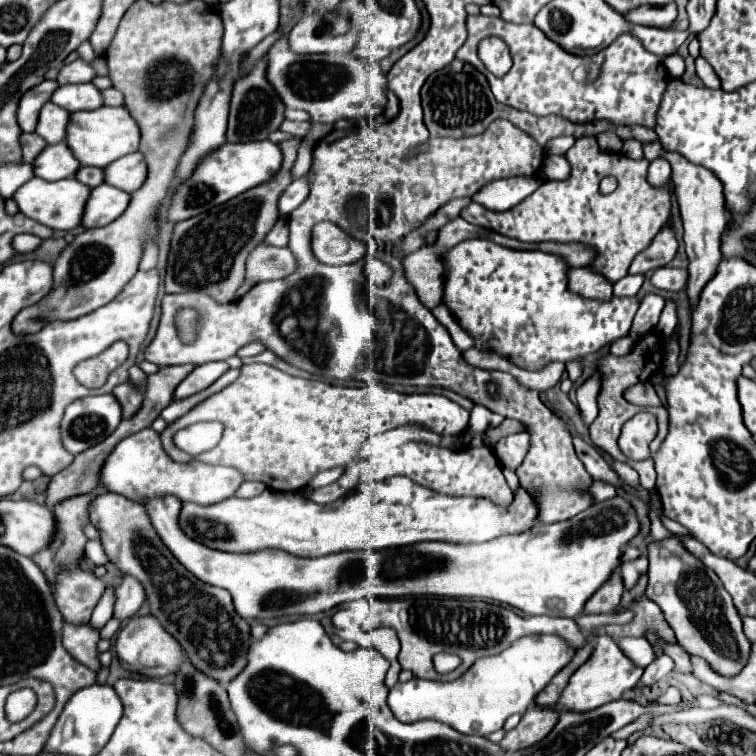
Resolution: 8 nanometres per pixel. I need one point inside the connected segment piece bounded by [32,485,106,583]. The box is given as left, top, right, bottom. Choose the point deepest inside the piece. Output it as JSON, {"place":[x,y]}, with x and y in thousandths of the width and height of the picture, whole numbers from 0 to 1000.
{"place":[94,681]}

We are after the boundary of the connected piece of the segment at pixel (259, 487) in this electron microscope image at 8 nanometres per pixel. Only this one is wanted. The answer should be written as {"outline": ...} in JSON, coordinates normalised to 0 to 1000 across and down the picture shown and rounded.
{"outline":[[[320,639],[312,649],[312,657],[320,657],[320,660],[328,660],[328,657],[339,657],[344,655],[347,649],[352,647],[349,639]]]}

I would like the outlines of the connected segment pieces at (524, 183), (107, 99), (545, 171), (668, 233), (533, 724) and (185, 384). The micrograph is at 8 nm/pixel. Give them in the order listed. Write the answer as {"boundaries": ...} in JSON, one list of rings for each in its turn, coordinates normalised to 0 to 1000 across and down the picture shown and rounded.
{"boundaries":[[[[675,234],[646,242],[624,261],[624,266],[635,269],[648,279],[672,279],[704,258],[714,247],[712,234]]],[[[151,115],[135,120],[135,126],[138,126],[138,136],[140,139],[156,139],[156,142],[164,139],[164,126],[156,118],[151,118]]],[[[741,205],[722,208],[714,229],[717,229],[720,237],[749,237],[749,231],[751,231],[751,213],[749,213],[749,208],[741,208]]],[[[884,292],[876,300],[876,306],[862,316],[862,321],[839,340],[839,345],[833,351],[833,361],[836,364],[839,361],[854,361],[860,356],[878,353],[894,340],[894,332],[897,332],[897,319],[894,319],[889,295]]],[[[704,933],[693,946],[690,954],[685,956],[683,964],[672,967],[667,980],[661,980],[661,985],[672,993],[683,993],[683,991],[693,991],[701,988],[712,980],[717,980],[738,956],[738,943],[730,935],[714,935],[714,933]]],[[[283,478],[272,483],[262,483],[235,512],[233,512],[233,525],[243,528],[243,522],[257,522],[259,517],[267,517],[267,512],[280,509],[294,493],[302,491],[299,478]]]]}

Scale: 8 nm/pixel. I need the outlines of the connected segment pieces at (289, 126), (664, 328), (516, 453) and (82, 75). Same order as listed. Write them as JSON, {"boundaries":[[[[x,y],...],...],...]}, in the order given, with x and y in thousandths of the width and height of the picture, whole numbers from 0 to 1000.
{"boundaries":[[[[410,157],[407,160],[376,160],[370,171],[378,176],[386,176],[392,181],[405,181],[413,171],[413,160]]],[[[884,398],[874,414],[868,435],[874,443],[888,444],[896,426],[894,403],[892,403],[892,398]]],[[[688,570],[676,574],[675,578],[664,578],[656,586],[656,604],[664,615],[669,615],[675,620],[683,620],[693,610],[698,594],[701,594],[700,573]]],[[[101,78],[98,83],[85,86],[79,91],[79,99],[77,99],[74,107],[79,112],[90,112],[90,110],[119,110],[124,102],[127,102],[127,94],[116,83],[111,83],[108,78]]]]}

